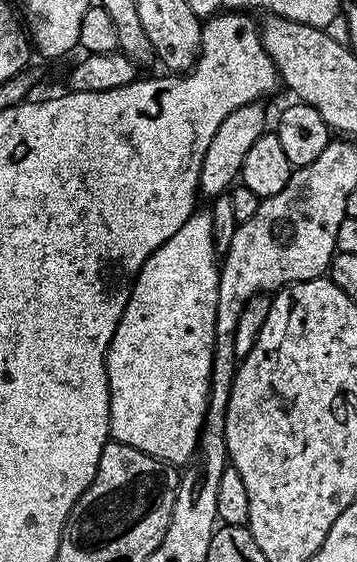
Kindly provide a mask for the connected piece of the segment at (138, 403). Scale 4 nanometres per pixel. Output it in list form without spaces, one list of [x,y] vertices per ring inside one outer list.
[[[197,210],[182,230],[166,238],[136,275],[126,310],[108,347],[108,426],[111,439],[134,446],[173,466],[187,465],[196,454],[208,405],[208,379],[216,335],[214,318],[218,306],[220,264],[214,246],[212,213]]]

